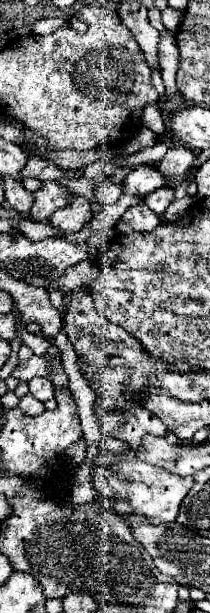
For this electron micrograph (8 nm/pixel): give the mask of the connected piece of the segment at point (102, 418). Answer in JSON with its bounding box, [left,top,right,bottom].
[95,400,167,446]

